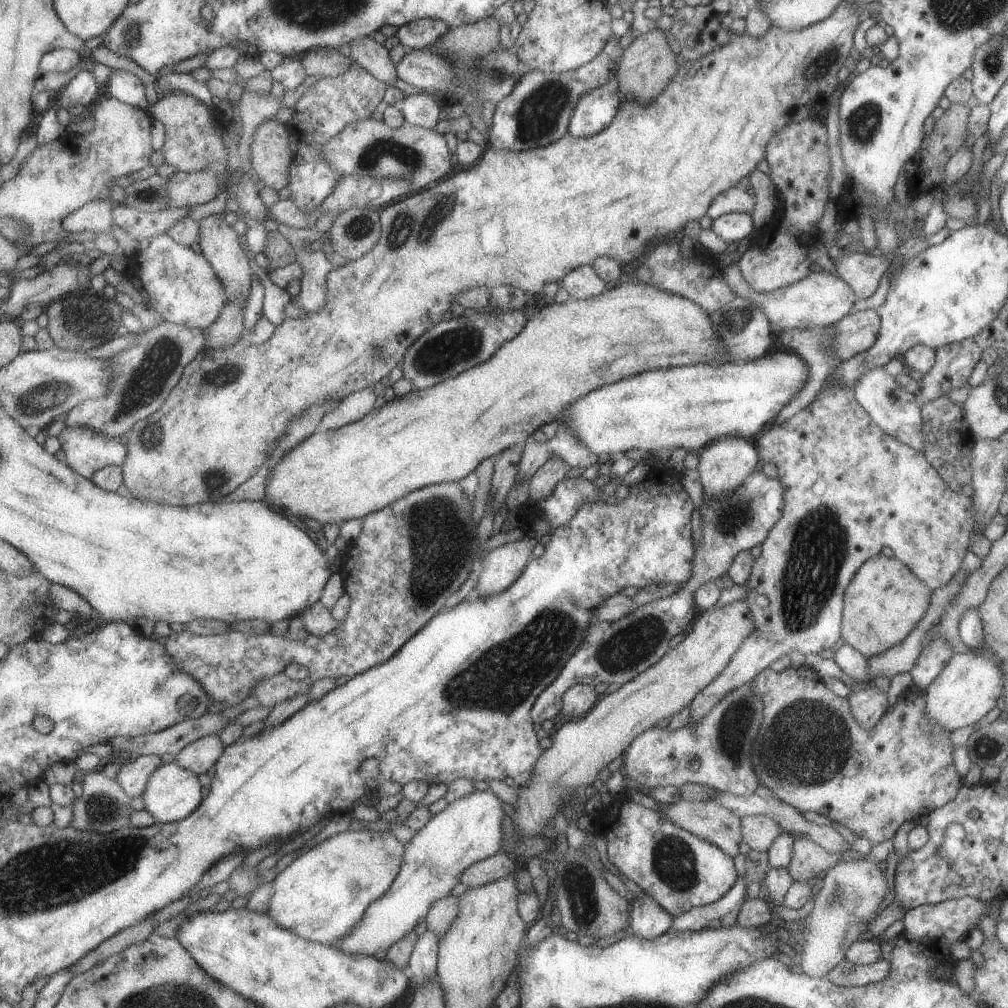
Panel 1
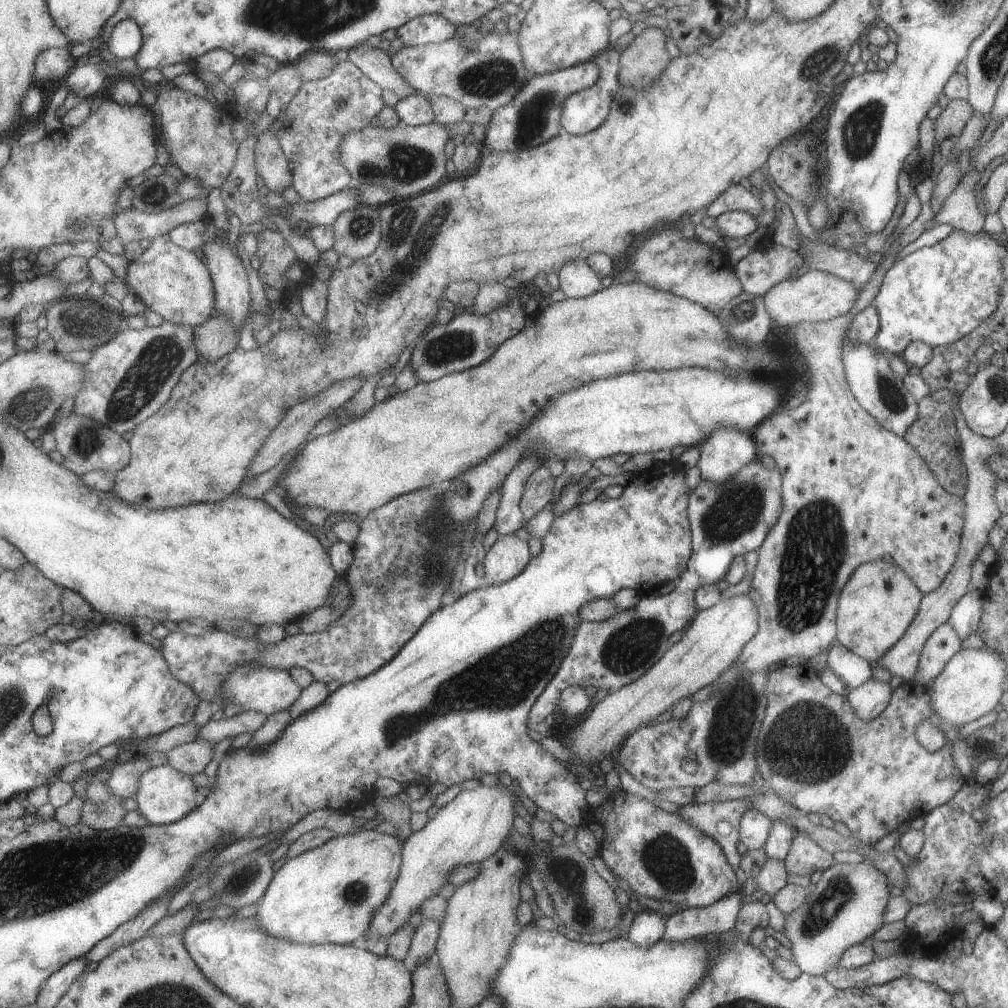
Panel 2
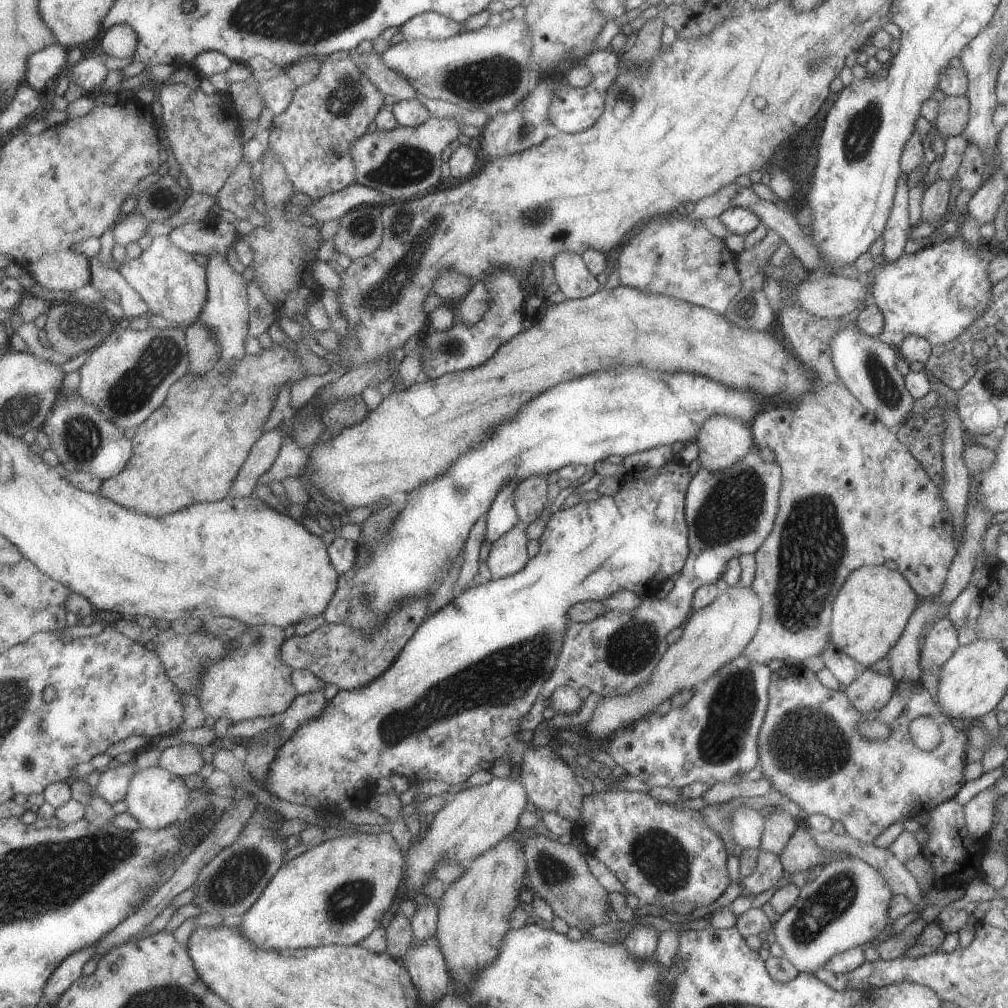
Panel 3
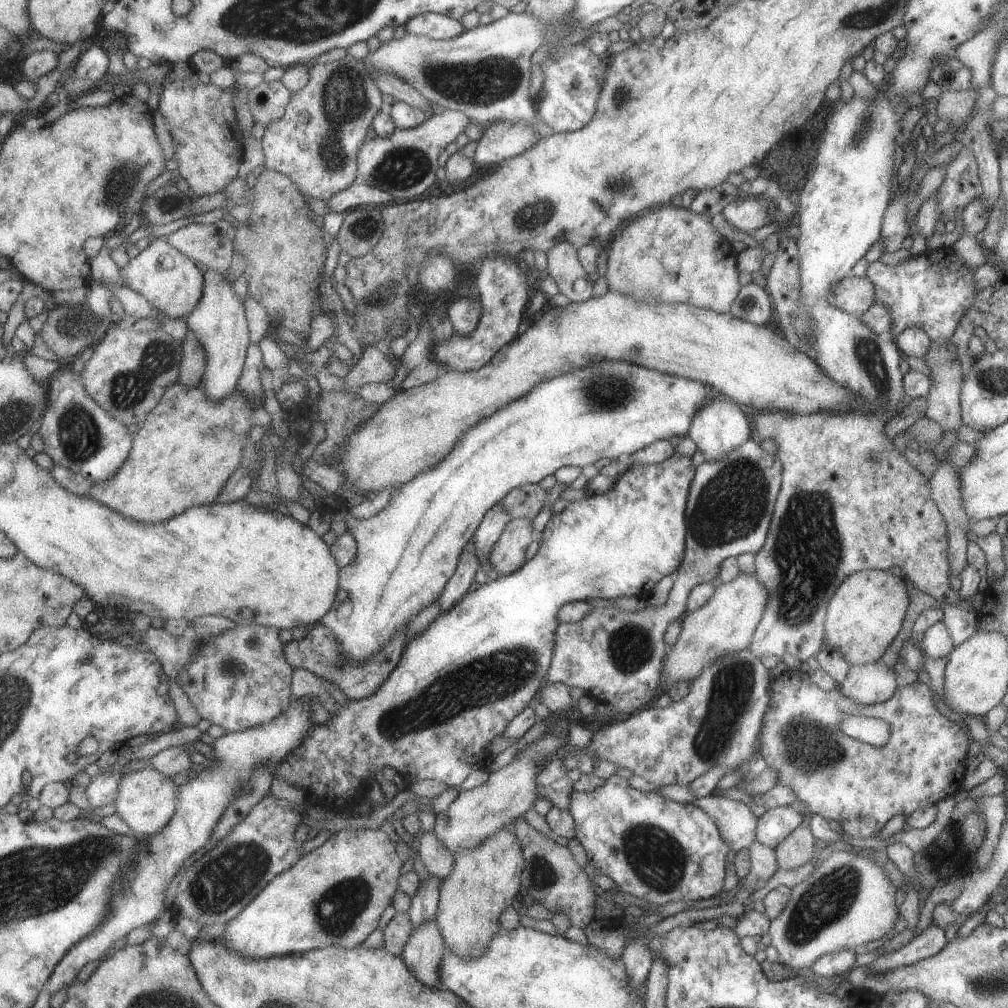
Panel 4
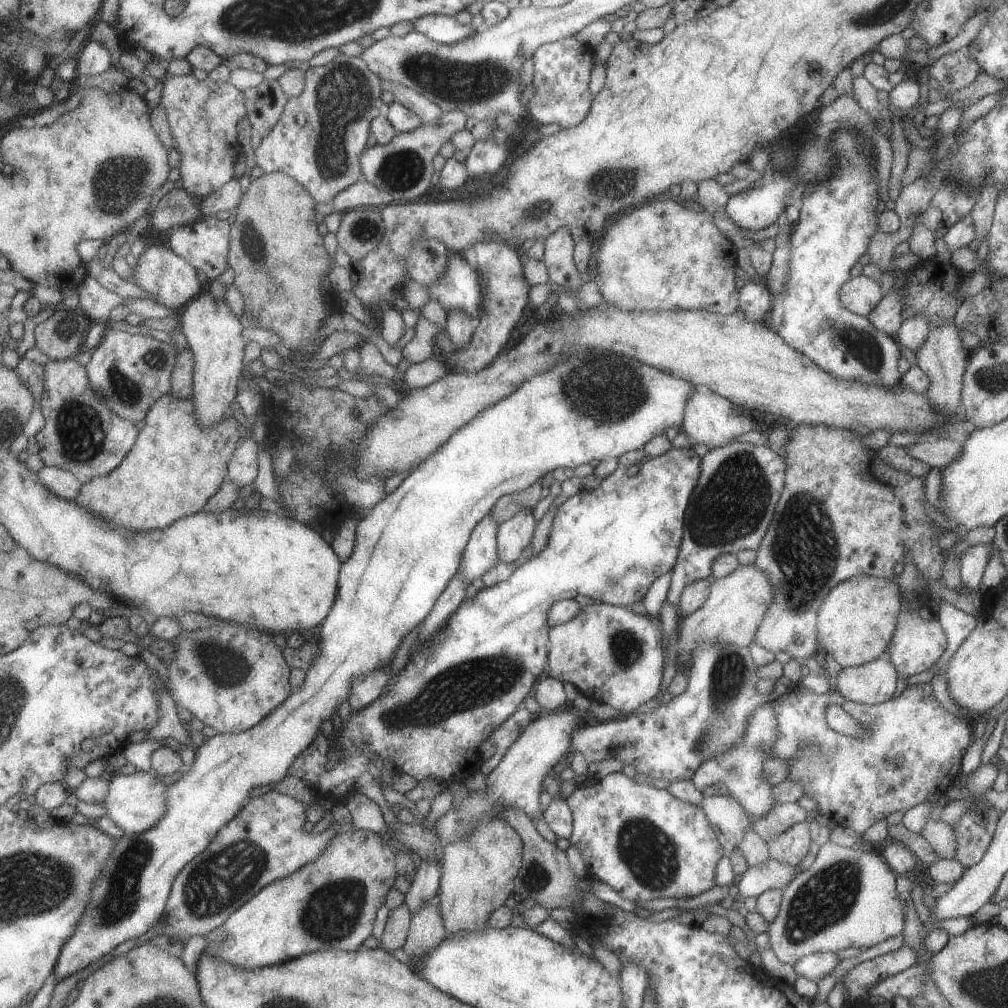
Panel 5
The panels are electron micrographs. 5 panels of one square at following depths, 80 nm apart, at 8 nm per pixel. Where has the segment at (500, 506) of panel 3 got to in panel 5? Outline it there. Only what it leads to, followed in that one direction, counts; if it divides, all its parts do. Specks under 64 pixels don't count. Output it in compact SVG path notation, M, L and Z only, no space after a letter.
M488 515L475 528L460 567L467 582L481 578L485 572L494 570L502 562L498 552L499 526L499 522L495 522L493 516Z

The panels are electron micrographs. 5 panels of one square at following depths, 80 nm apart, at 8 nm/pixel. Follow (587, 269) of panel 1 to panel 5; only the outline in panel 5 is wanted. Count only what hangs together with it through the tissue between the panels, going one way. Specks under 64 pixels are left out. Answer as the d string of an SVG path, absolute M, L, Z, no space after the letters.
M559 226L553 234L549 234L544 244L542 261L551 283L565 290L579 288L579 271L574 263L574 239L565 226Z

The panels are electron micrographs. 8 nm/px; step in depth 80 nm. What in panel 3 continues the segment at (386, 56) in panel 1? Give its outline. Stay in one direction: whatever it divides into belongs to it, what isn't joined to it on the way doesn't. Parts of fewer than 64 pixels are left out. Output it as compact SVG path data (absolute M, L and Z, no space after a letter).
M370 52L368 54L350 53L350 58L369 76L369 79L385 95L392 95L396 100L420 100L421 95L412 86L412 83L405 76L391 70L381 54Z

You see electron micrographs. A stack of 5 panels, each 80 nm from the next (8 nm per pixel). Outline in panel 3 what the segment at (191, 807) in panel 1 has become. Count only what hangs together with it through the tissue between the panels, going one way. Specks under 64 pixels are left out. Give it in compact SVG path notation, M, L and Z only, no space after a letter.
M144 768L131 780L125 804L127 813L137 820L140 828L160 830L179 821L182 813L191 804L191 788L185 784L183 777L175 776L165 768Z

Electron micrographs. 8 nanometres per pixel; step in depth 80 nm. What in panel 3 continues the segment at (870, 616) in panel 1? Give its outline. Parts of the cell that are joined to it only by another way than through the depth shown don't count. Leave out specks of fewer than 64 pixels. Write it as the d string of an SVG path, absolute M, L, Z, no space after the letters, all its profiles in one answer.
M885 565L857 568L849 574L833 600L828 640L857 664L871 667L899 641L915 604L917 595L899 571L889 570Z

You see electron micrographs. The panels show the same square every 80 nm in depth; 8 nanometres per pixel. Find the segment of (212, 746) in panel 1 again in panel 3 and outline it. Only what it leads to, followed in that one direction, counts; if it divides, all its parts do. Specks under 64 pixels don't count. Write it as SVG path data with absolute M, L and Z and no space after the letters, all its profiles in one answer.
M181 744L163 751L158 766L169 770L175 776L184 777L199 774L205 766L205 760L199 747L193 744Z

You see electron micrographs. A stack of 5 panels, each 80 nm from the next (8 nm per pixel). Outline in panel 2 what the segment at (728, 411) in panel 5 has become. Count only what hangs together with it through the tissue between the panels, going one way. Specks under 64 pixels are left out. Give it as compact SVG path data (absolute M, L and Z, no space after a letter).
M729 427L716 428L699 445L696 467L700 470L700 478L716 485L729 481L741 467L759 458L751 435Z

